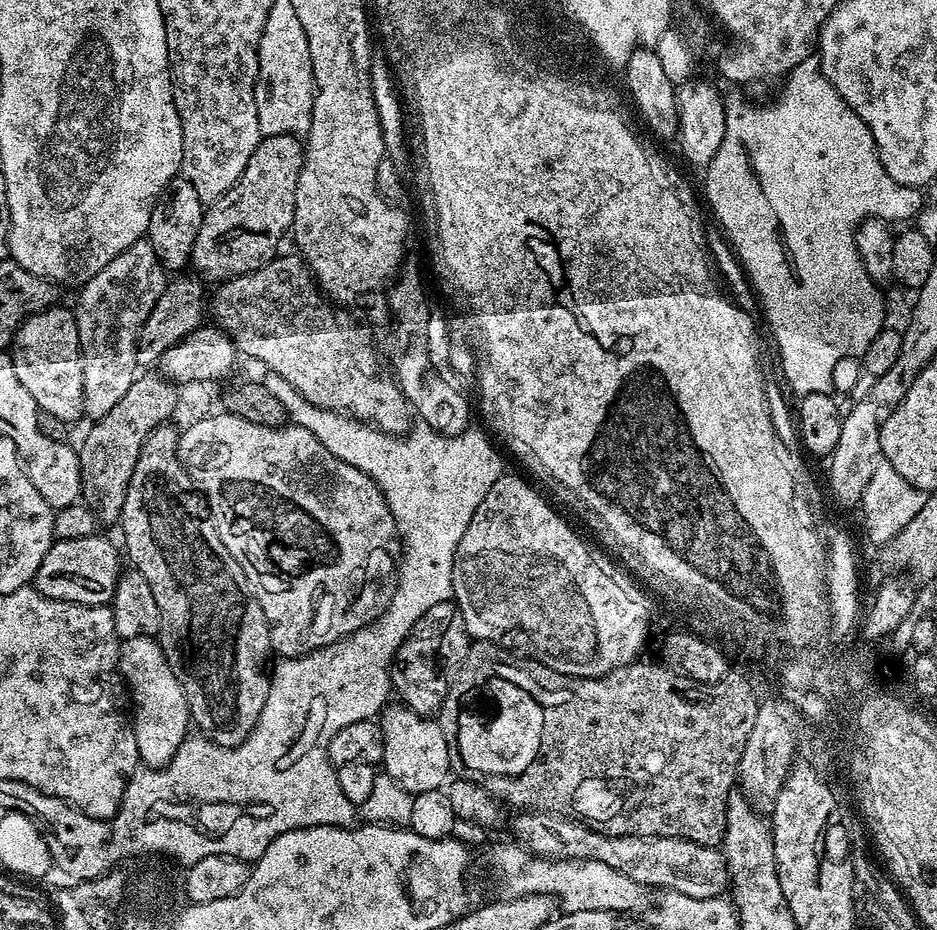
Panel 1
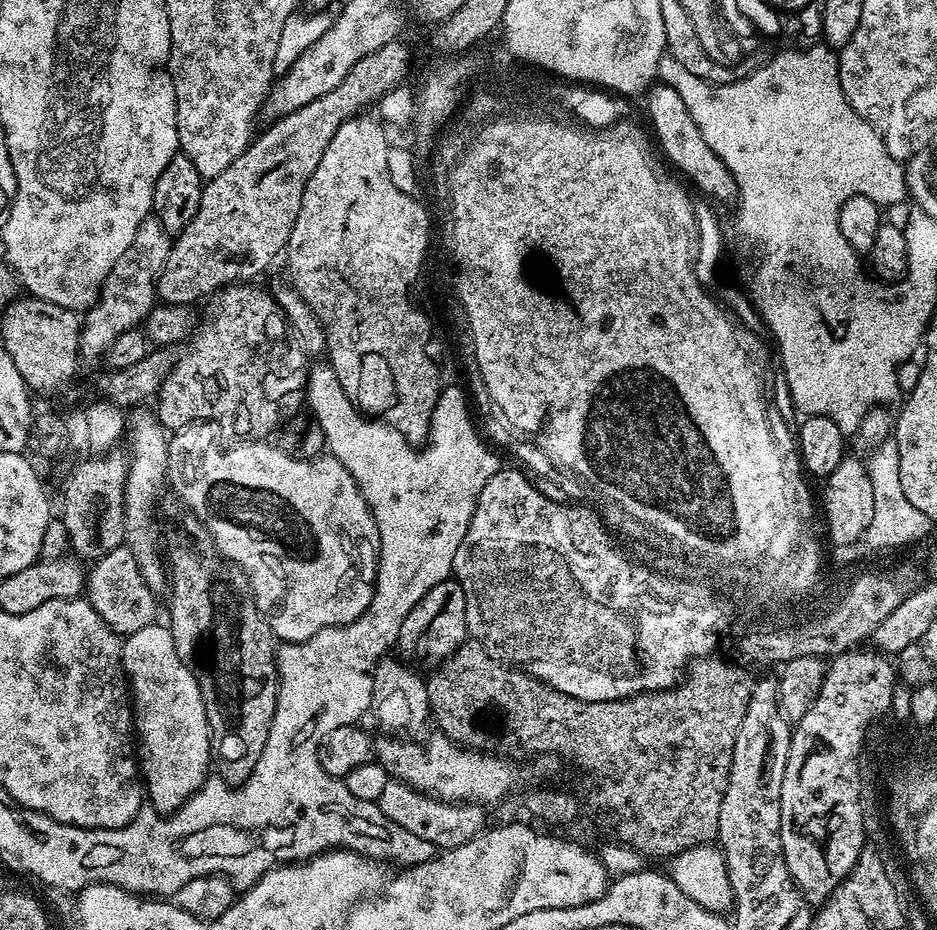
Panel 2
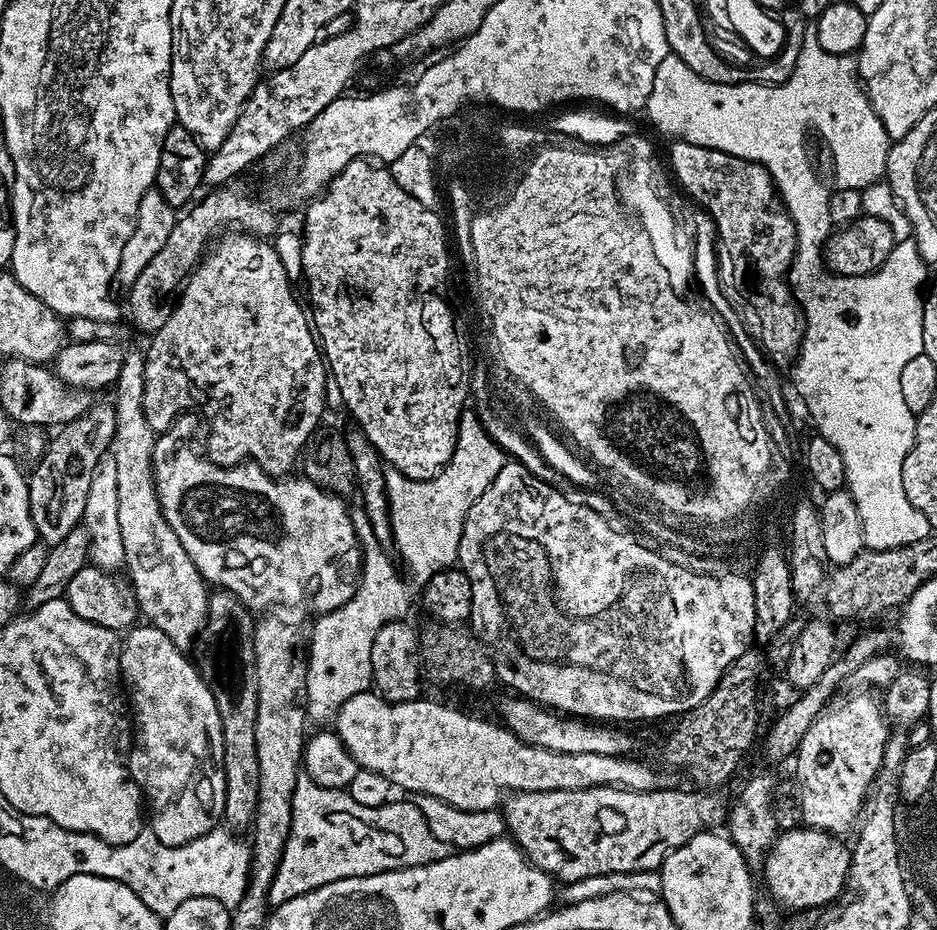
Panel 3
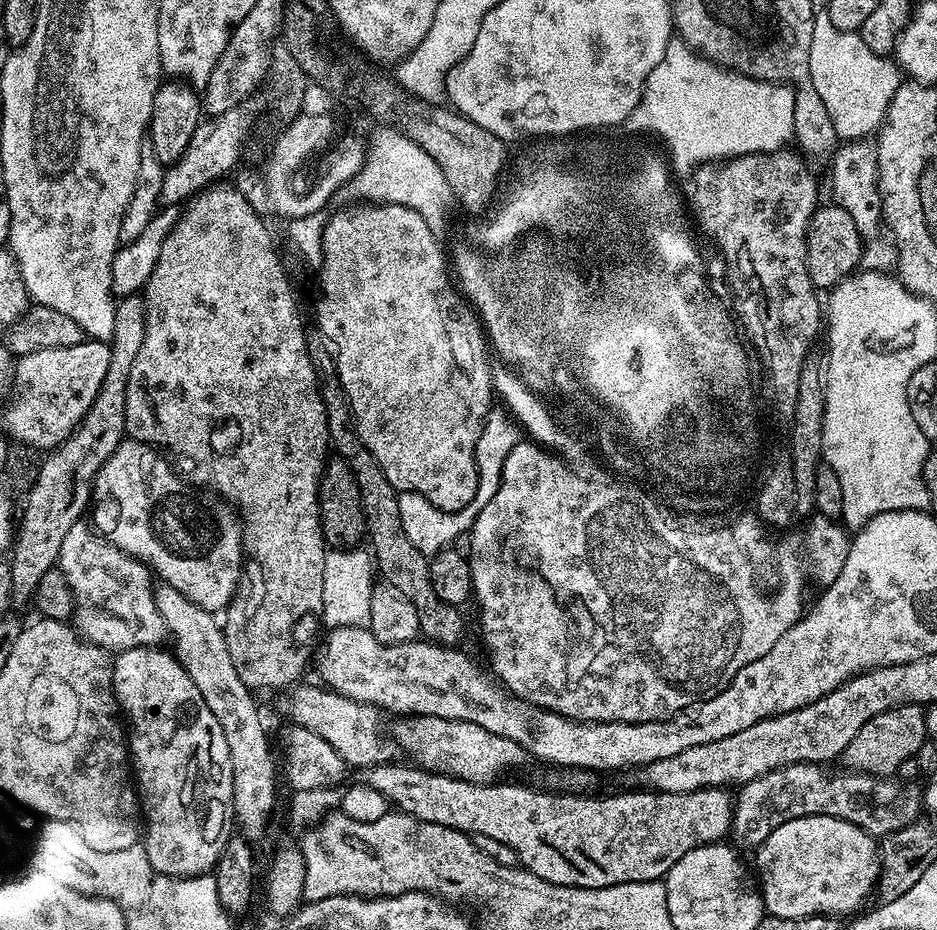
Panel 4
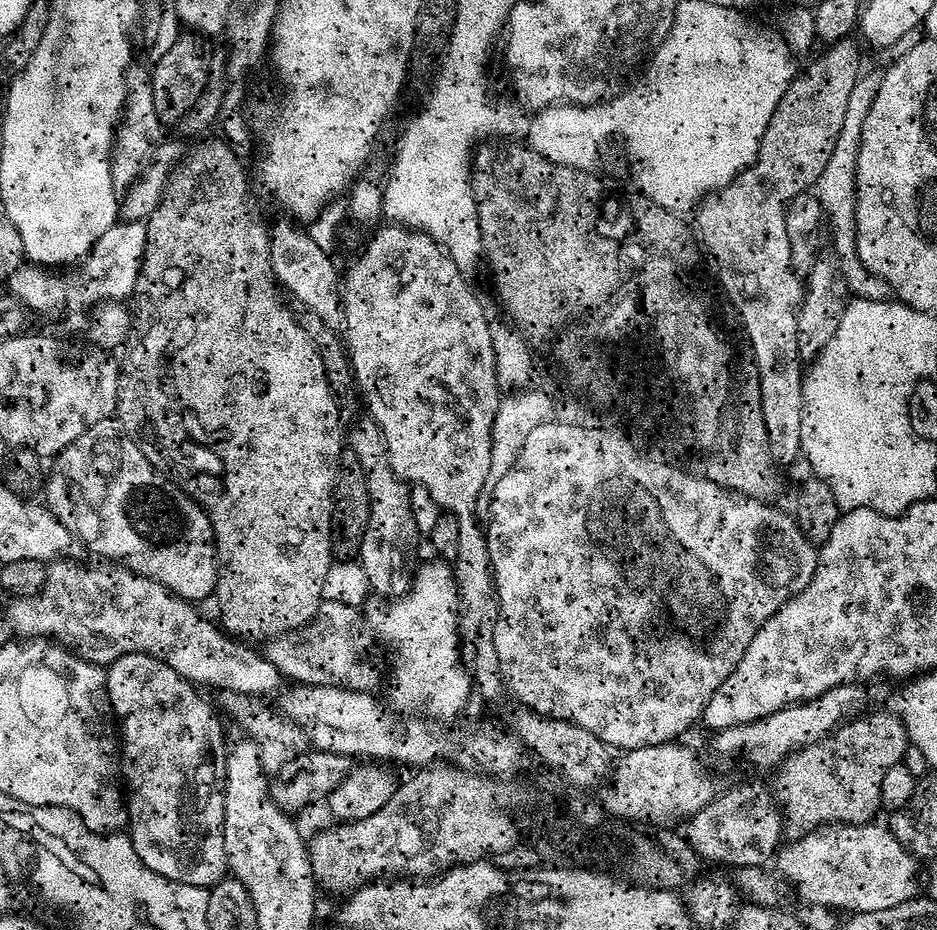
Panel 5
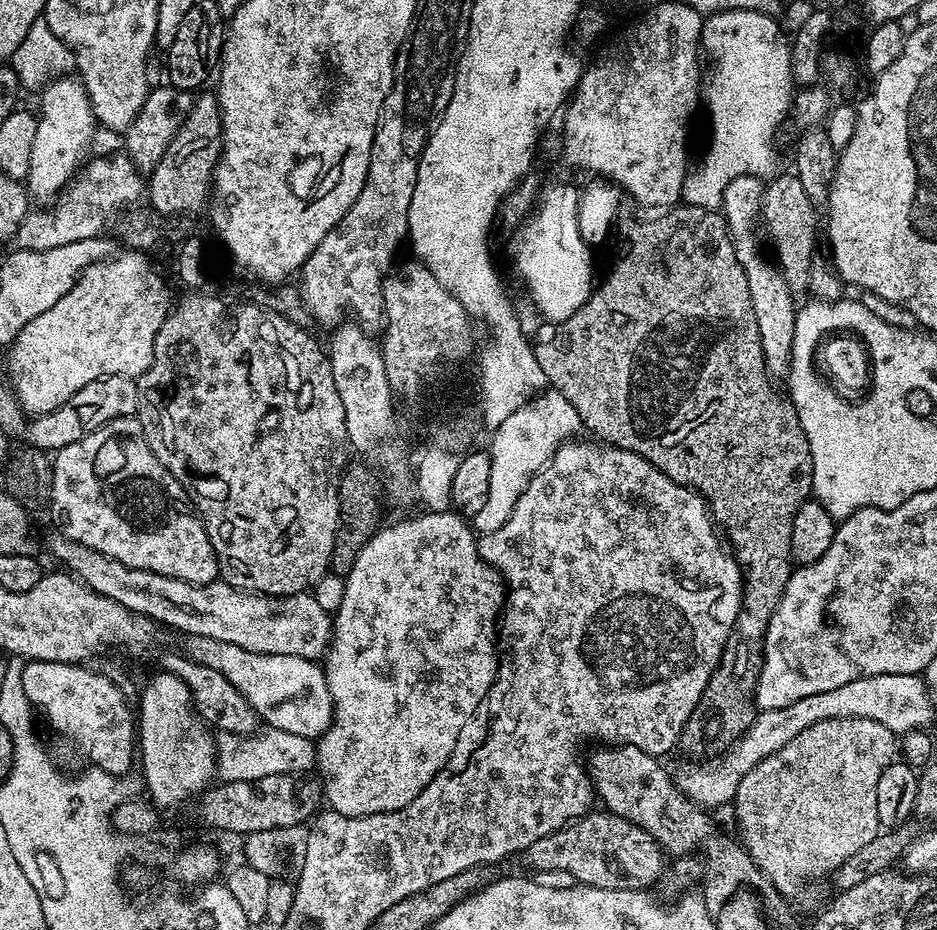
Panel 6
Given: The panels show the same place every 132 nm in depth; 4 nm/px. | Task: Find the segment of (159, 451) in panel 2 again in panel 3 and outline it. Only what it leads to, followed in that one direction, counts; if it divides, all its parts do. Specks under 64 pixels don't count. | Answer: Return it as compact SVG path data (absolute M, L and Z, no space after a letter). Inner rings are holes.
M129 353L123 362L122 370L114 385L116 400L114 407L117 425L110 447L115 465L118 468L118 526L122 529L122 550L124 551L124 568L130 589L136 596L136 607L141 617L151 627L162 630L174 646L191 649L192 639L199 637L204 631L204 619L208 616L209 585L200 571L190 562L190 554L182 550L182 542L178 542L178 534L174 534L168 525L168 517L160 505L160 496L156 493L155 478L153 476L153 448L157 440L157 433L152 431L150 422L146 422L146 414L142 410L142 394L144 393L144 359L141 353Z

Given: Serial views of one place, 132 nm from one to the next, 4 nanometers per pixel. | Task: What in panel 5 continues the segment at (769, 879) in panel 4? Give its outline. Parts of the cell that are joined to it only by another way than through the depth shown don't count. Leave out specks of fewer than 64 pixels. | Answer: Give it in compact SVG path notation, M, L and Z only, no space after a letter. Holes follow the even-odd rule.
M869 822L859 826L840 826L823 834L804 836L793 841L788 849L779 853L779 873L787 880L793 880L800 886L800 892L816 904L829 904L832 908L852 908L853 913L873 912L894 906L903 900L910 900L917 895L916 860L899 836L879 828L879 823Z

